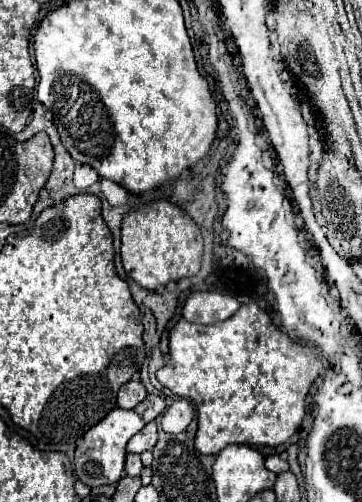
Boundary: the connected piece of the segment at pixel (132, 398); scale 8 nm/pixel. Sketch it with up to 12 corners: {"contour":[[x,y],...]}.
{"contour":[[139,380],[125,382],[117,406],[131,410],[147,396]]}

